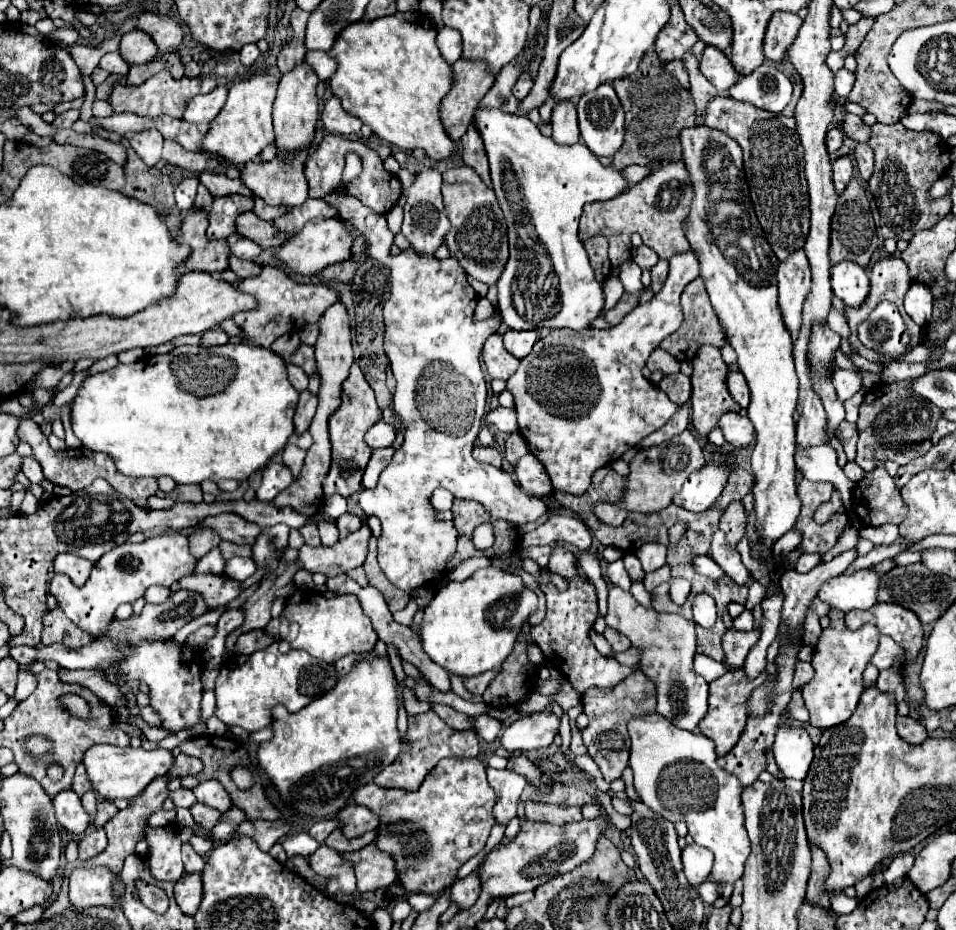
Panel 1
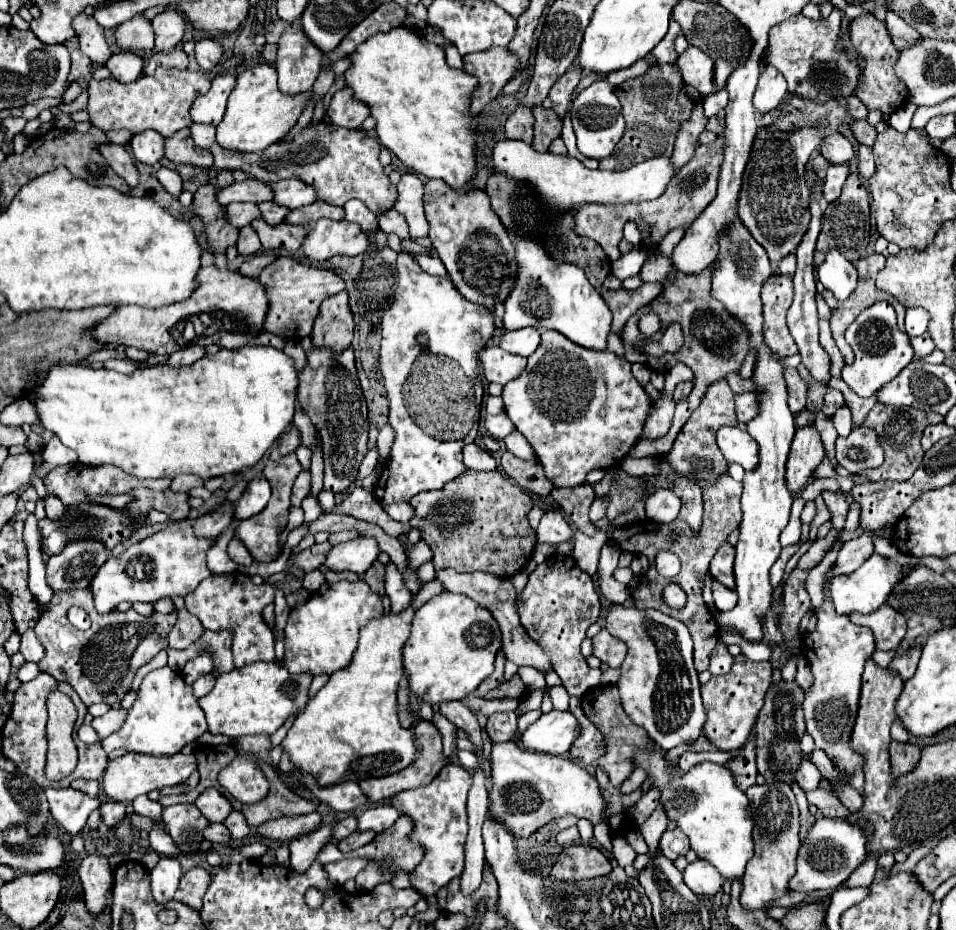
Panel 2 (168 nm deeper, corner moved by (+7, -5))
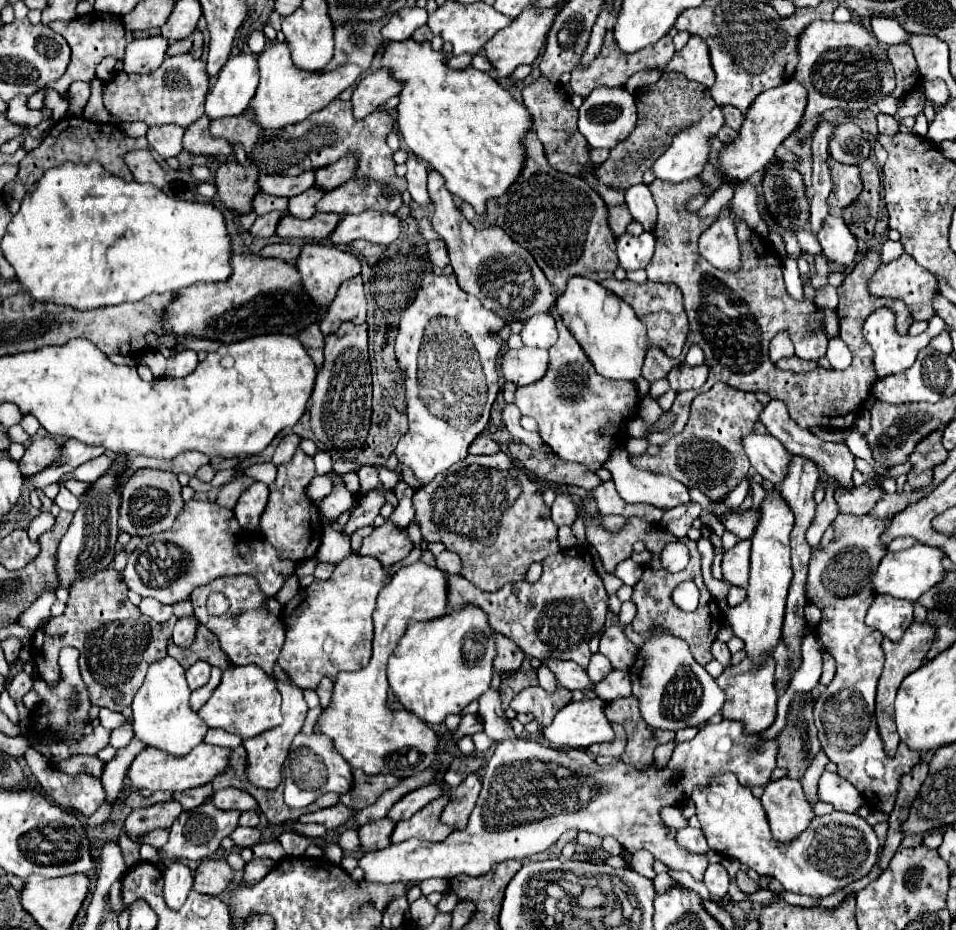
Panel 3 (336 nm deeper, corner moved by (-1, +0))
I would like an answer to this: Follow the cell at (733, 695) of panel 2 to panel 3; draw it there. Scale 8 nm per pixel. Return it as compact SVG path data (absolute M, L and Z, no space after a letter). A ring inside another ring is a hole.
M742 659L734 667L726 667L724 673L716 679L716 683L724 689L726 693L726 703L722 707L724 719L732 721L742 721L746 725L748 733L762 733L766 731L774 719L776 719L776 681L774 681L774 659L768 659L764 665L756 667L748 659Z

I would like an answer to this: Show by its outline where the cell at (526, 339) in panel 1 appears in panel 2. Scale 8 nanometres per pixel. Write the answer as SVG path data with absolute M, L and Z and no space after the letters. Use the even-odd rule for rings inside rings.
M534 328L504 332L500 340L502 350L510 354L518 354L518 356L530 356L538 348L538 344L540 344L540 332Z

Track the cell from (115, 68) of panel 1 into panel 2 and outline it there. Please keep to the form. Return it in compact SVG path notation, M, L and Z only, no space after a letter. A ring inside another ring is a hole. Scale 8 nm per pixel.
M116 52L108 58L108 62L104 66L110 70L114 80L132 82L142 74L144 60L140 56L136 56L134 52Z

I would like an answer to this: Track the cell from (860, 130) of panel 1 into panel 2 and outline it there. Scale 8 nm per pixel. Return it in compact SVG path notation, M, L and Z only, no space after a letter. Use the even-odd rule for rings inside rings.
M854 120L854 122L852 122L852 134L854 134L854 138L856 138L860 144L864 144L864 146L872 146L872 144L874 144L874 138L876 138L874 126L870 126L870 124L864 122L864 120Z

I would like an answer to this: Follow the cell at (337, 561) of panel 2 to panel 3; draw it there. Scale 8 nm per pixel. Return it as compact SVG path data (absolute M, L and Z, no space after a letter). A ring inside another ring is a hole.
M388 519L382 527L376 527L374 533L362 541L360 555L376 557L388 569L394 563L406 559L414 547L416 545L408 537L406 529L398 527Z

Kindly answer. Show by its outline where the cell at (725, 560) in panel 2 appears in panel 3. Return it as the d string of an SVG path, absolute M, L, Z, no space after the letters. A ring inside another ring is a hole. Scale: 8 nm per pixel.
M750 541L736 543L724 553L722 573L730 585L748 587L748 563L750 563Z

